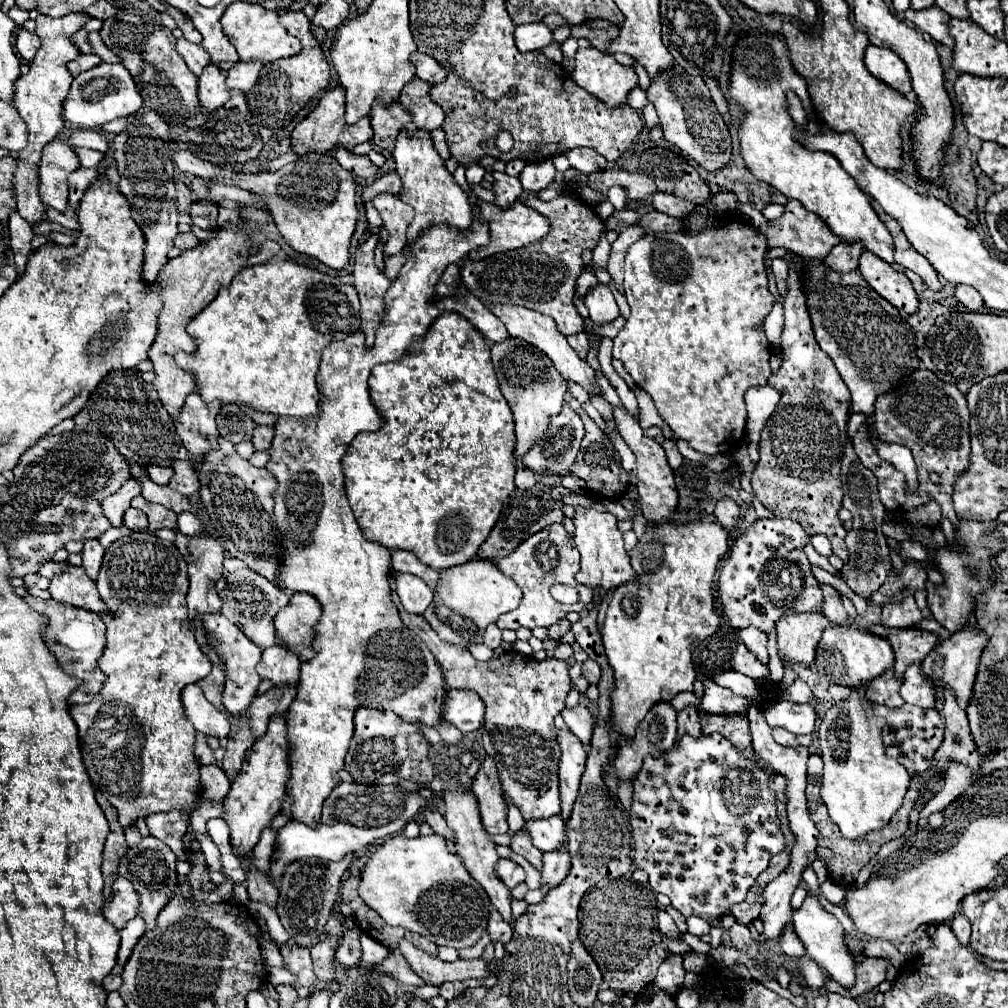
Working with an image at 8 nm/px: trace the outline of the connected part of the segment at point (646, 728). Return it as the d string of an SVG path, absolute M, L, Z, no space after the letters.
M656 704L638 726L632 742L620 740L614 760L620 782L634 780L648 754L662 756L676 744L676 710L670 704Z

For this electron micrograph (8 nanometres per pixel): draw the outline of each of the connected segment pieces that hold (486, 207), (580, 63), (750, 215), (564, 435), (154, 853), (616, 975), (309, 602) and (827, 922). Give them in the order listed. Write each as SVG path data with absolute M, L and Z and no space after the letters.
M478 200L478 218L480 220L486 220L488 222L488 228L490 228L490 242L488 246L478 246L474 250L470 250L470 258L472 260L484 260L486 256L492 256L492 254L498 254L498 252L506 252L506 250L516 250L516 248L522 248L526 244L532 244L532 242L538 242L542 240L542 236L550 230L550 222L546 220L546 216L538 214L536 210L528 208L522 200L518 200L516 204L512 204L510 208L506 210L500 210L494 202L484 202L484 200Z
M592 46L576 52L576 68L572 78L580 88L604 102L606 108L626 104L628 92L638 86L638 76L632 68L624 68L614 60L614 56Z
M790 200L786 204L786 212L782 218L778 220L766 220L756 208L748 206L748 204L740 204L736 206L736 210L750 222L750 224L758 224L760 232L764 232L766 240L768 240L768 250L776 248L776 246L784 246L784 248L790 250L794 254L801 256L806 260L824 260L828 256L828 252L840 244L842 240L838 236L834 236L828 226L816 216L816 214L810 214L798 200Z
M564 404L562 412L550 420L542 440L524 456L524 464L536 474L564 476L576 460L582 438L582 418L568 404Z
M146 836L136 848L128 848L126 856L122 858L118 866L118 874L126 876L126 880L134 884L134 890L140 896L138 916L142 916L142 920L146 922L146 930L154 930L160 910L170 902L170 898L176 896L176 888L178 888L176 854L166 844L162 844L158 838Z
M606 880L590 888L580 904L580 940L598 964L604 982L616 994L638 994L656 976L658 966L670 956L658 934L656 894L634 880Z
M298 592L292 594L290 602L274 616L278 644L294 648L294 652L298 652L300 662L306 662L314 656L312 638L320 614L322 608L318 606L318 600L306 592Z
M808 896L804 900L802 908L794 912L792 924L794 924L794 930L796 930L798 938L804 942L808 956L826 970L830 980L836 980L844 988L852 988L854 986L856 960L854 960L854 956L850 956L850 948L848 948L848 944L844 940L844 928L842 928L842 924L830 912L826 912L820 906L816 896Z

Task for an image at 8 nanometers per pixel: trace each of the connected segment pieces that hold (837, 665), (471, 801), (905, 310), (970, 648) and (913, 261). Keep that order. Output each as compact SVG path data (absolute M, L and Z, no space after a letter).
M838 624L826 626L814 658L814 668L818 670L818 674L822 674L826 680L834 684L844 684L850 688L858 684L868 684L870 680L884 674L892 666L894 666L894 652L888 640L868 630L860 630L854 626L838 626Z
M448 776L446 784L444 784L444 802L446 802L446 822L448 826L454 830L454 844L456 844L456 852L460 854L466 870L470 872L470 876L474 876L474 880L478 880L478 884L486 890L486 894L490 896L492 904L496 906L496 910L502 914L502 918L506 922L512 922L512 910L510 910L510 902L512 902L512 894L510 890L502 884L502 880L498 880L498 876L494 874L494 866L498 862L498 852L496 852L496 844L490 840L490 836L486 834L486 830L482 828L482 820L480 820L480 812L478 812L478 802L476 798L468 792L468 788L464 788L456 776Z
M862 252L860 266L864 280L874 288L884 300L894 304L902 316L910 316L918 312L918 298L912 288L912 282L902 274L888 266L884 260L870 252Z
M968 624L966 628L954 632L950 638L942 640L922 662L922 670L926 676L930 676L936 684L936 694L938 694L938 704L942 702L942 692L944 686L950 686L956 692L956 700L958 704L962 704L962 708L966 708L970 696L972 696L972 686L976 680L976 672L978 672L978 662L980 662L980 654L988 644L988 636L982 632L982 628L978 628L976 624Z
M876 208L876 214L880 216L880 220L886 224L886 228L890 230L890 234L894 238L894 260L900 266L916 272L930 290L934 290L934 292L942 290L942 282L940 282L938 274L934 272L934 268L928 264L926 258L922 258L922 256L918 256L918 252L914 252L912 244L904 236L900 224L892 216L888 216L886 212L882 212L882 208Z

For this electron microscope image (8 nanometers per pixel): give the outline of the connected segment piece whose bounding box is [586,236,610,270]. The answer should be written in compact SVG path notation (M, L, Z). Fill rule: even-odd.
M602 236L600 244L594 248L592 252L592 260L588 262L588 270L594 270L594 268L606 268L606 260L608 260L608 254L610 254L610 242L606 240L606 236Z

